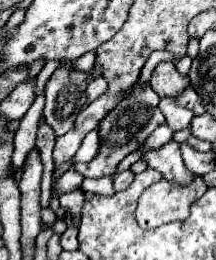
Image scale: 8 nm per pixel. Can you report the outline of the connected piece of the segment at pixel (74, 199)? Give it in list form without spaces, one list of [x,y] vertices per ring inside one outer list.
[[[76,189],[76,191],[72,191],[72,193],[64,193],[64,195],[60,197],[60,205],[62,205],[62,209],[64,209],[66,213],[82,213],[84,203],[86,203],[84,191],[80,191],[80,189]]]

